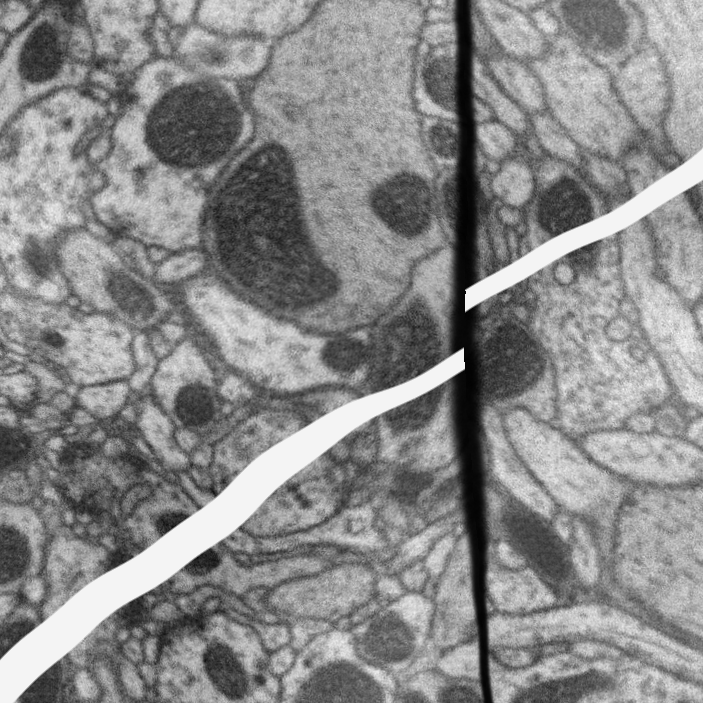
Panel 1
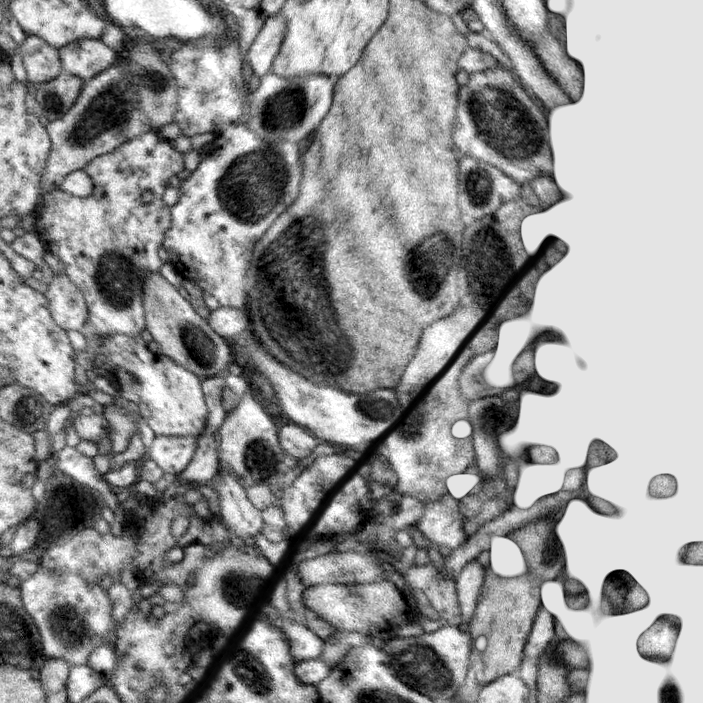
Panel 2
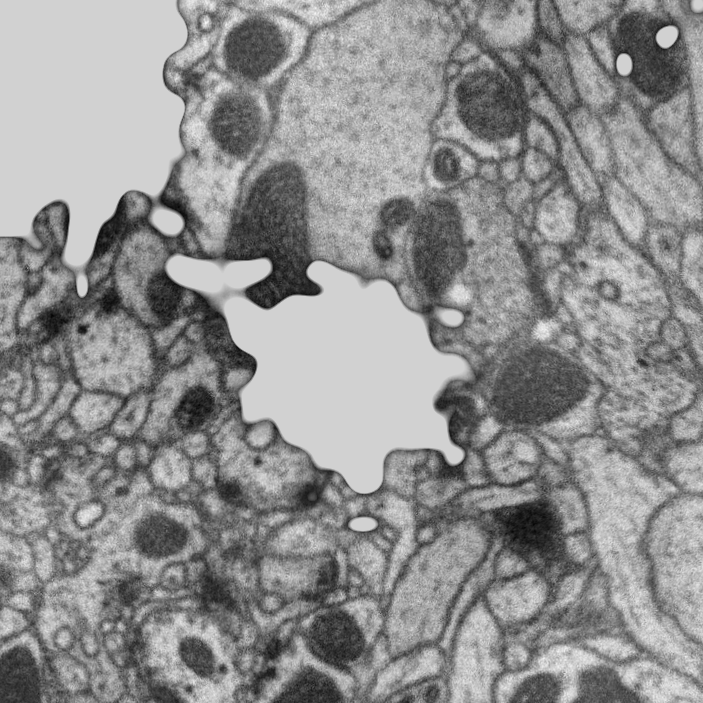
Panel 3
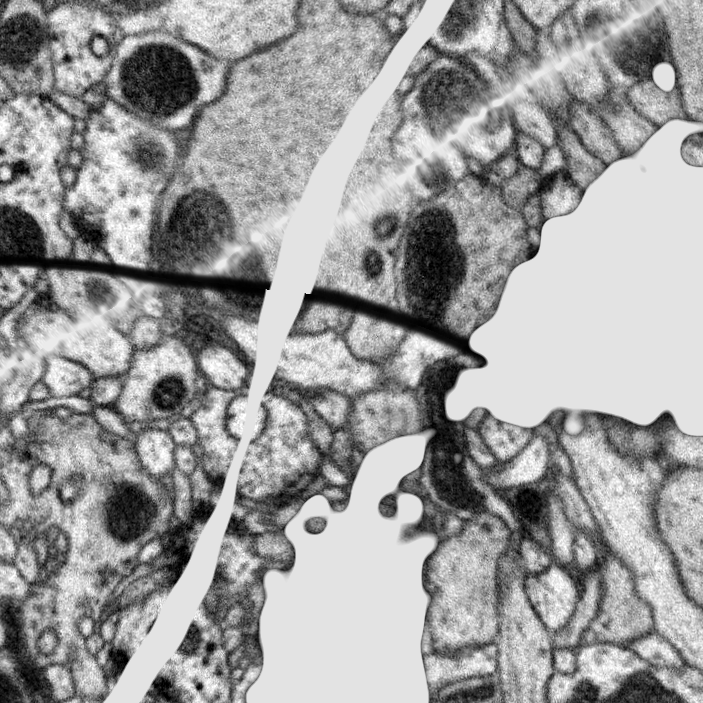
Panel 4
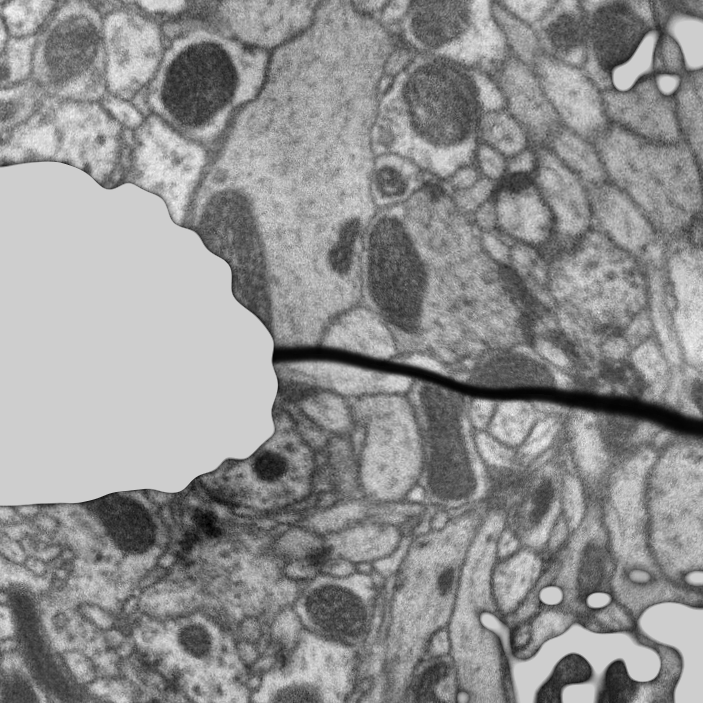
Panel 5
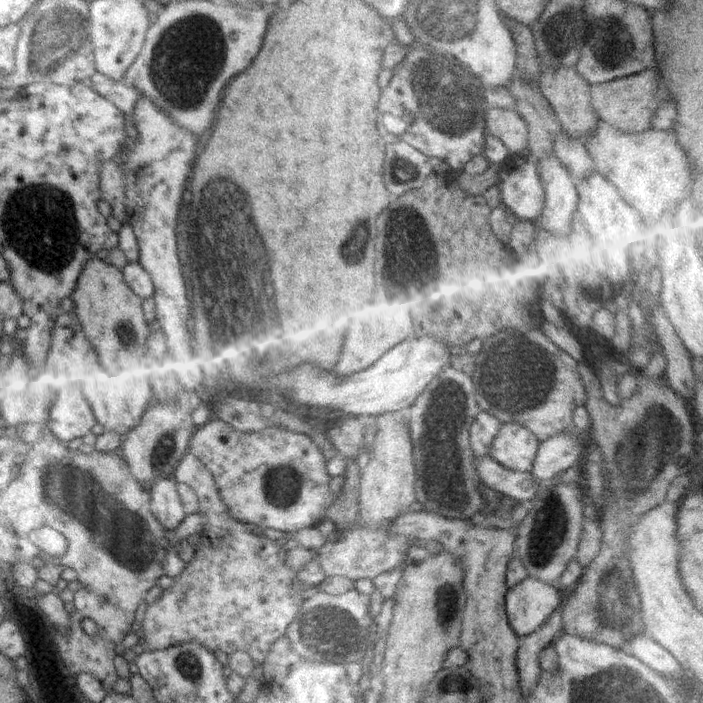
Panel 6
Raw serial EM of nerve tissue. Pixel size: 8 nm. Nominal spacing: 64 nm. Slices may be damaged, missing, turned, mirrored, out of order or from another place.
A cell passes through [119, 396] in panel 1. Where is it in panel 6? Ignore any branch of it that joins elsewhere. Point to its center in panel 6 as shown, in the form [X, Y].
[70, 417]

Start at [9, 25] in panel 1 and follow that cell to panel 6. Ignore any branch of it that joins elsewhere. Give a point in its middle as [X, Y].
[8, 4]

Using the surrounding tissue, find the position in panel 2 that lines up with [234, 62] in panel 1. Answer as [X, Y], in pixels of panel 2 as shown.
[303, 114]

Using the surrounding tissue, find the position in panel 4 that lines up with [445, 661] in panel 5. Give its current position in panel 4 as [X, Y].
[492, 682]

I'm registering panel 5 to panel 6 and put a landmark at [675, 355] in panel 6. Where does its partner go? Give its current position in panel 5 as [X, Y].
[672, 372]

